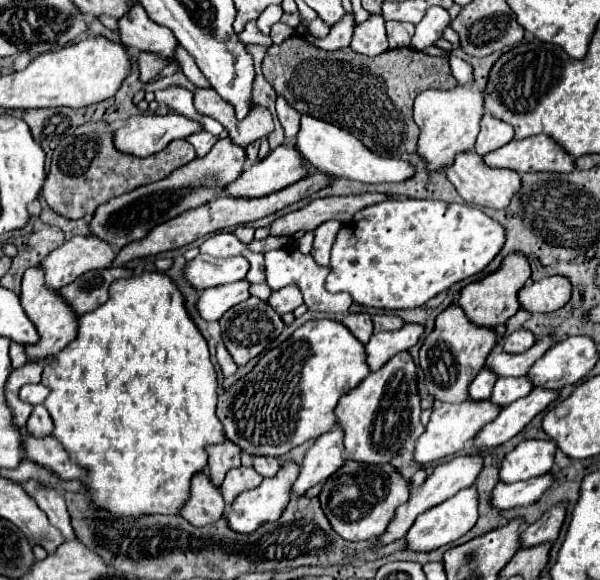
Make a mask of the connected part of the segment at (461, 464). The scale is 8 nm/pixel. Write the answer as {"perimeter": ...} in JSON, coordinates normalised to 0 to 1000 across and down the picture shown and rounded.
{"perimeter":[[[792,779],[788,786],[762,786],[762,790],[755,790],[755,793],[742,797],[742,800],[735,800],[735,803],[728,803],[728,807],[708,824],[708,831],[705,831],[702,838],[695,838],[695,841],[685,845],[682,862],[678,862],[675,869],[668,869],[668,872],[658,879],[655,897],[648,900],[645,914],[632,924],[628,938],[642,941],[642,938],[655,938],[655,934],[668,931],[668,928],[678,921],[678,914],[688,907],[688,900],[692,900],[692,893],[695,893],[698,886],[705,886],[708,879],[715,879],[715,876],[722,876],[722,872],[728,872],[728,869],[735,869],[735,866],[742,866],[745,859],[758,855],[765,845],[785,838],[785,834],[788,834],[788,824],[795,824],[795,810],[802,807],[802,797],[795,797],[795,790],[802,790],[798,779]]]}

